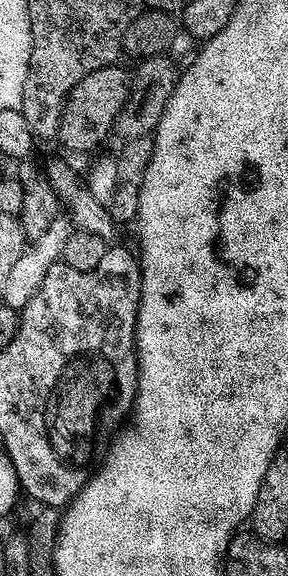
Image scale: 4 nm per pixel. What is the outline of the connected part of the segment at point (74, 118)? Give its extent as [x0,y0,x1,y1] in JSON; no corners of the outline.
[59,64,131,152]

